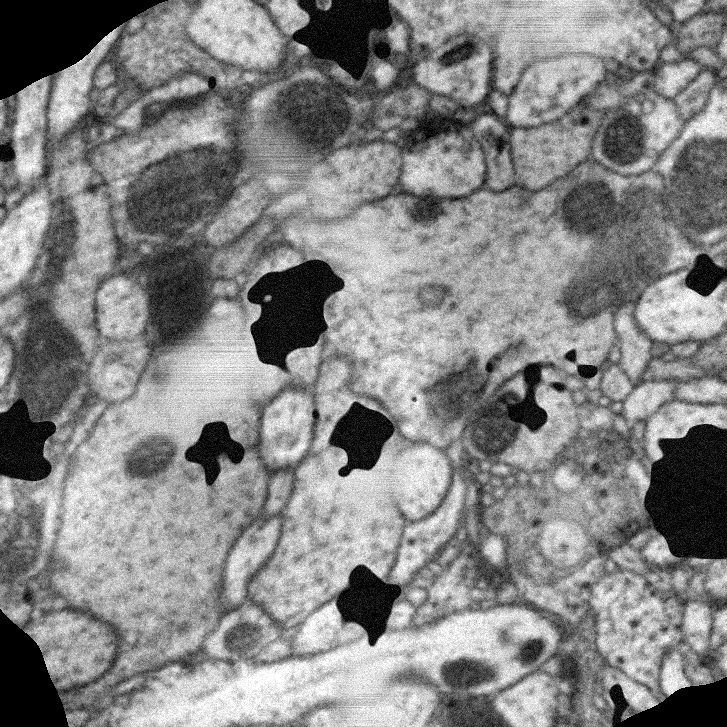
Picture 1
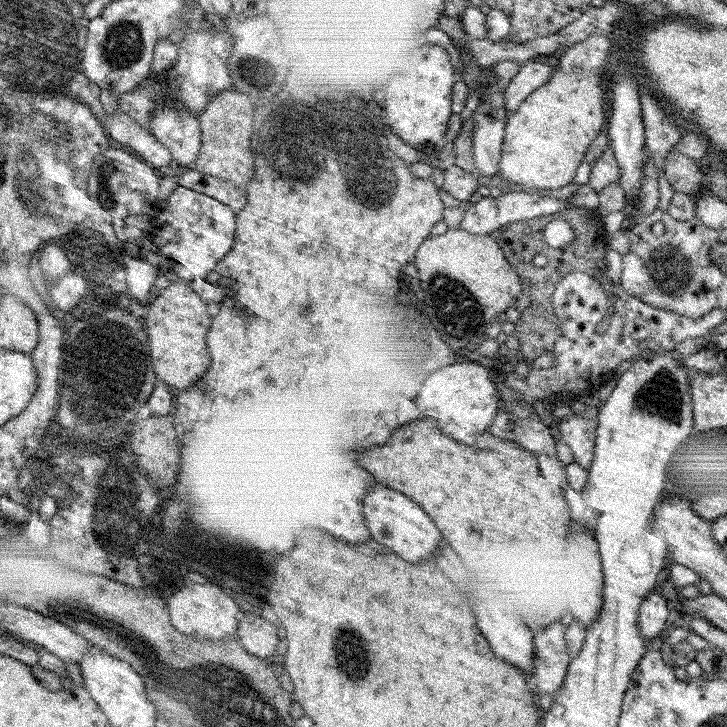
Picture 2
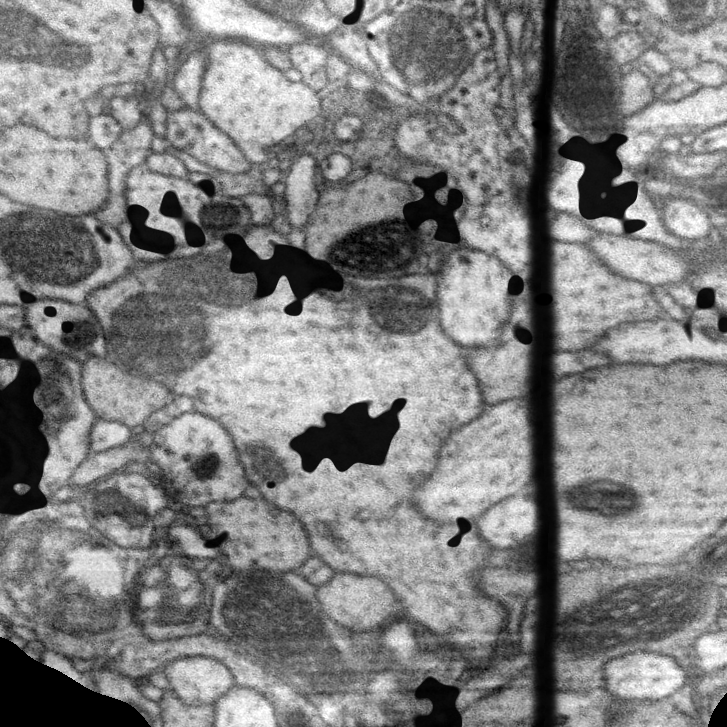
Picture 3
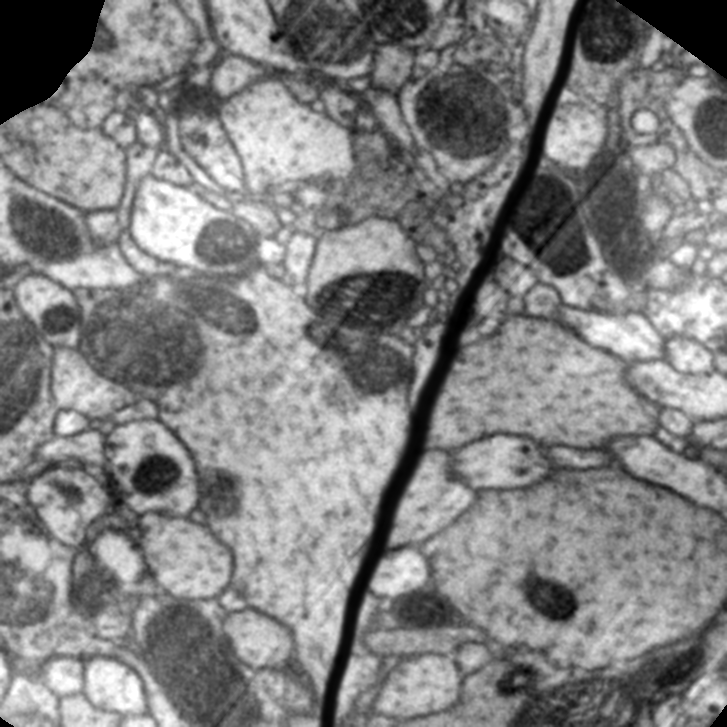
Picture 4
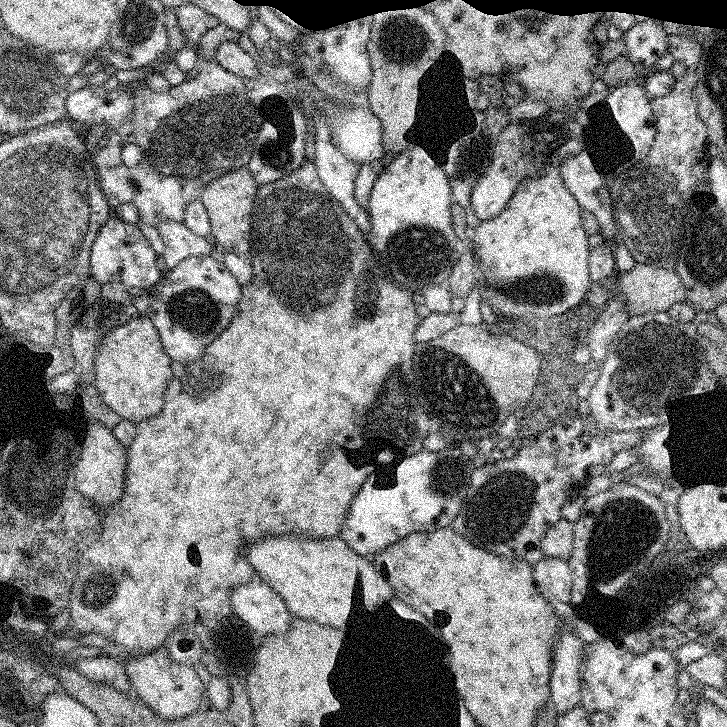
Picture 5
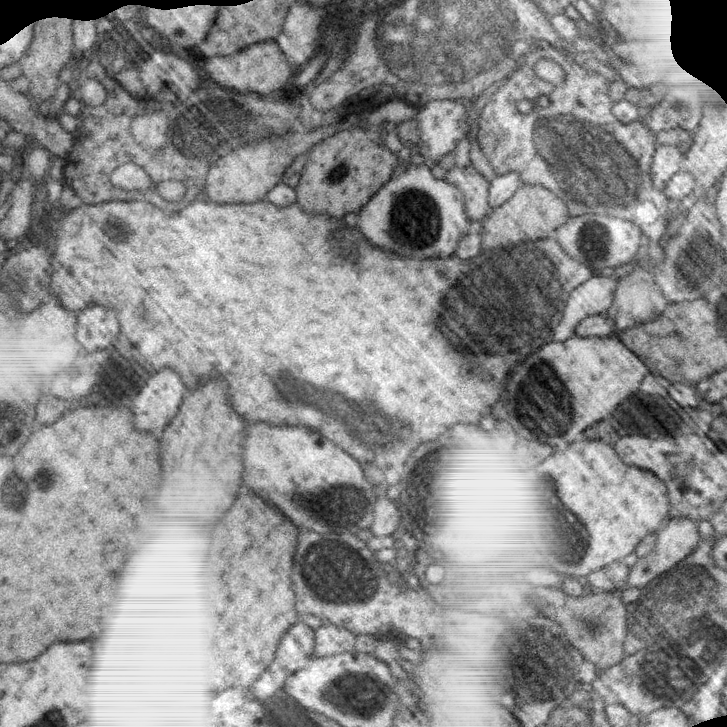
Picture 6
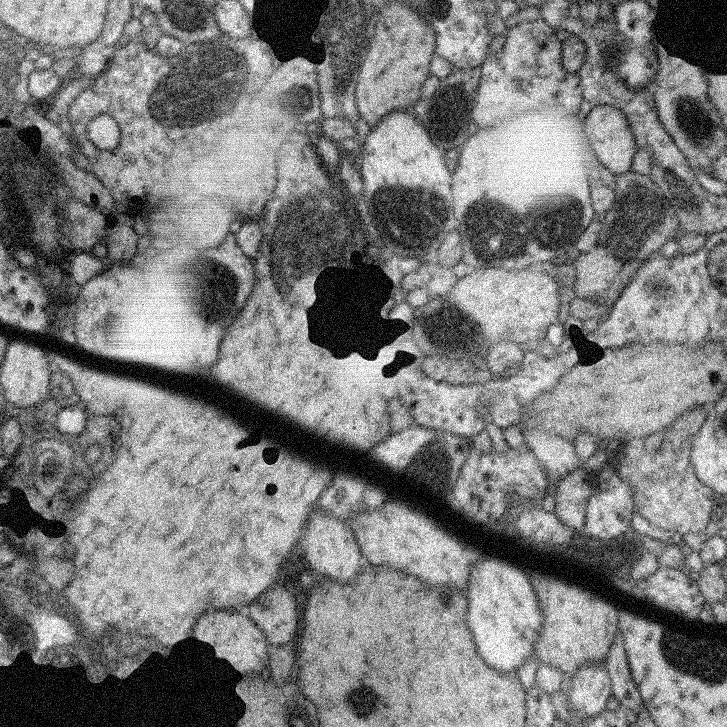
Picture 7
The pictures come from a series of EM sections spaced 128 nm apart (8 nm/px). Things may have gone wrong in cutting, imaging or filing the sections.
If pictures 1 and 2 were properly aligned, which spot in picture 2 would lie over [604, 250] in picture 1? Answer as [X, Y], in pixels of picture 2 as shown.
[340, 133]

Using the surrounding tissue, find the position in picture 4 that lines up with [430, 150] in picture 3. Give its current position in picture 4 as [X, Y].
[439, 216]

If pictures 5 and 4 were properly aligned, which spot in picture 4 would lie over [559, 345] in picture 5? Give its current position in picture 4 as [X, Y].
[387, 186]

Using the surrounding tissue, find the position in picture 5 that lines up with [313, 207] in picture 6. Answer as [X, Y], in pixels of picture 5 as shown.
[147, 403]

